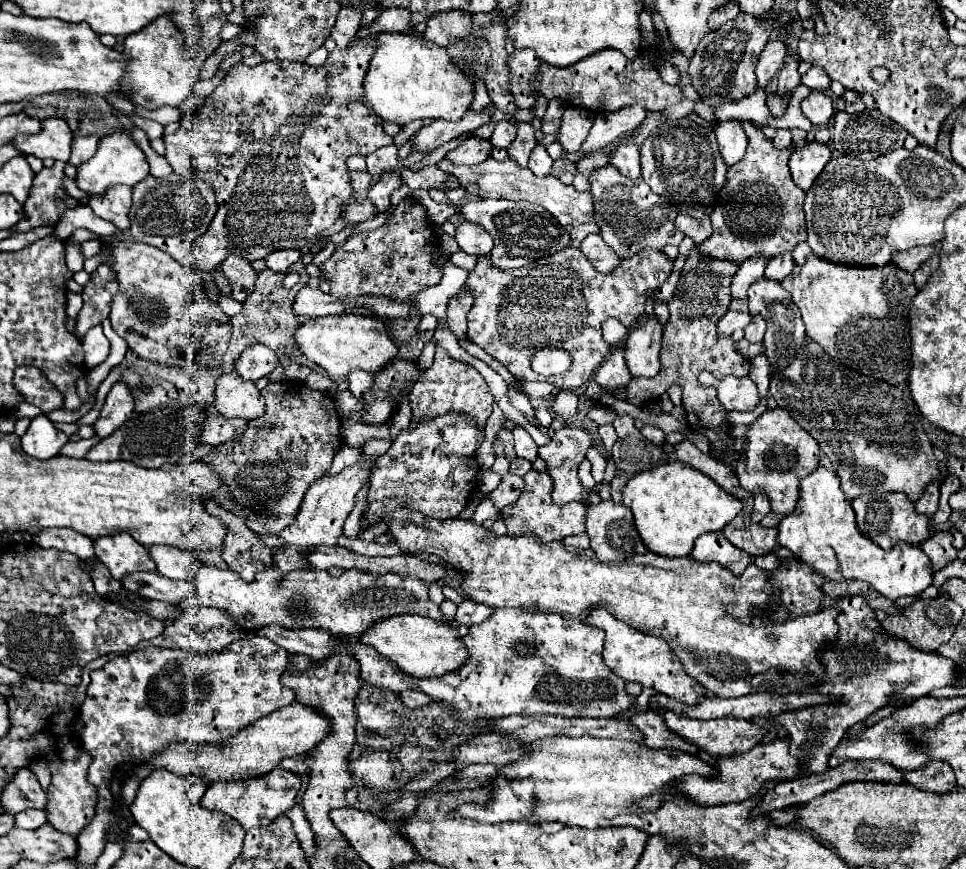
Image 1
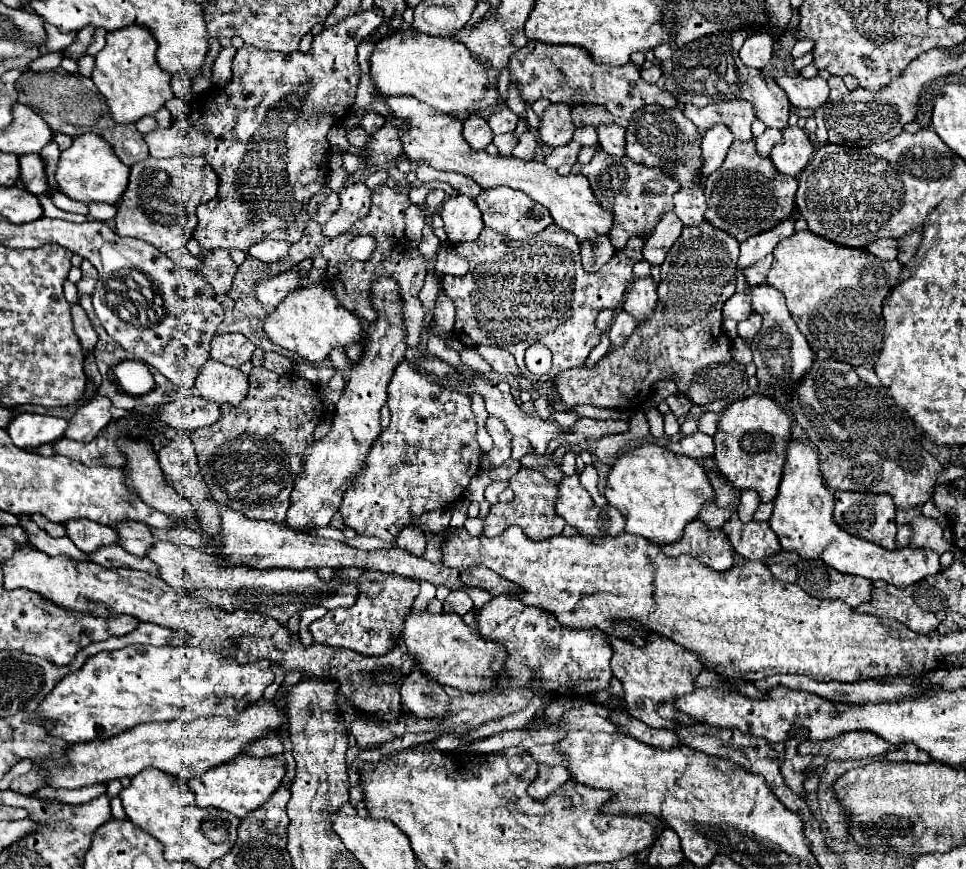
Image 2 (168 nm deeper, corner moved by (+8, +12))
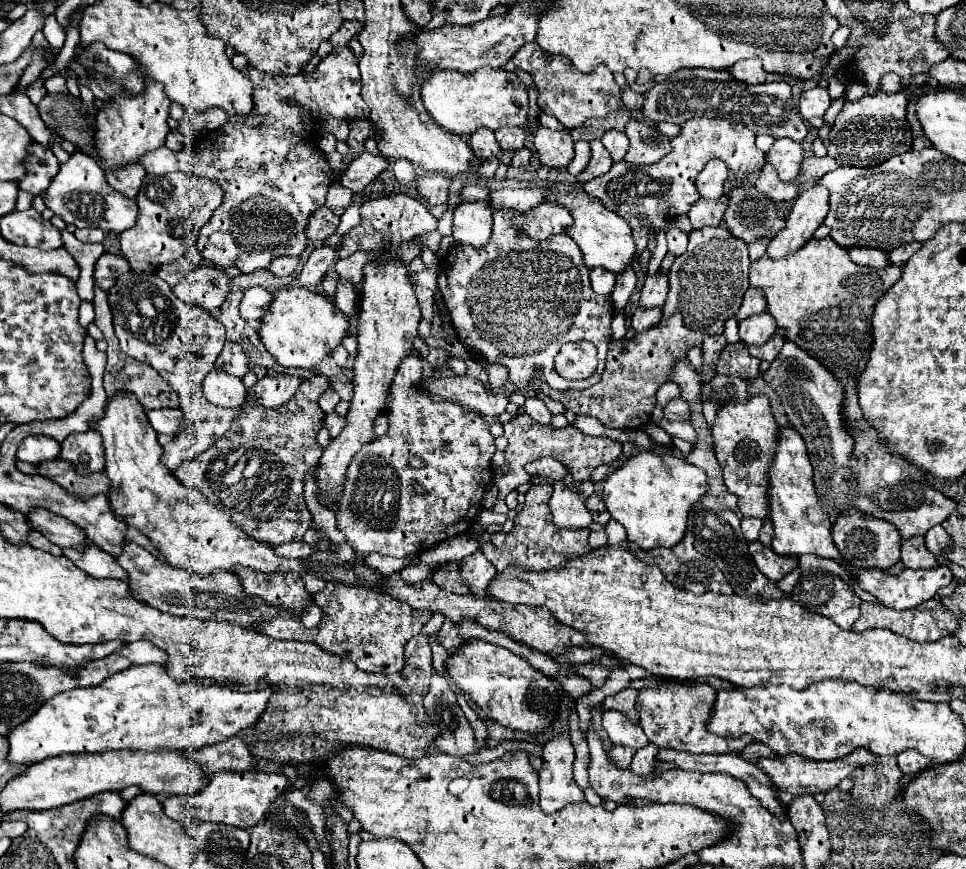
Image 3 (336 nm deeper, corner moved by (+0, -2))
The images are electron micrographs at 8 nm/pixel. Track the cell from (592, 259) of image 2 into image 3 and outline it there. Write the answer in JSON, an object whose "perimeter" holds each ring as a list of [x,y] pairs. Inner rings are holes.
{"perimeter":[[[597,267],[597,269],[591,269],[591,289],[599,295],[609,295],[613,291],[613,285],[615,285],[615,273],[603,269],[603,267]]]}

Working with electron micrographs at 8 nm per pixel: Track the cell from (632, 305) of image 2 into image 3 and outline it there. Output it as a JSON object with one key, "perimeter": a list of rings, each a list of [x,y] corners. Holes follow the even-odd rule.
{"perimeter":[[[657,271],[655,275],[645,277],[645,285],[641,289],[641,307],[661,307],[663,299],[667,295],[667,275],[663,271]]]}

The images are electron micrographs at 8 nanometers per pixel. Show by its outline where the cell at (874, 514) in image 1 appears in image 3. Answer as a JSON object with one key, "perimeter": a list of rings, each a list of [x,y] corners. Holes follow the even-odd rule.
{"perimeter":[[[851,511],[851,515],[839,515],[835,525],[833,525],[833,543],[841,553],[841,559],[849,563],[855,569],[889,569],[899,561],[899,545],[901,545],[901,535],[891,523],[883,523],[883,519],[867,517],[861,511]]]}

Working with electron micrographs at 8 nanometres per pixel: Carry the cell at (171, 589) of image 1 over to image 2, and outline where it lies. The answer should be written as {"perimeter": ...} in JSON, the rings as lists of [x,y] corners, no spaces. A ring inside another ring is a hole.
{"perimeter":[[[111,545],[111,547],[103,547],[95,553],[89,555],[89,559],[105,569],[117,569],[117,567],[125,567],[125,569],[137,569],[143,573],[159,573],[159,567],[147,559],[147,557],[139,557],[139,555],[131,555],[127,553],[123,547],[119,545]]]}

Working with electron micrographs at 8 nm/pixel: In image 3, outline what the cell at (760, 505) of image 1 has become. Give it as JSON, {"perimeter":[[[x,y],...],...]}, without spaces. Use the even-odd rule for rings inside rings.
{"perimeter":[[[745,517],[745,519],[741,521],[741,529],[743,529],[745,539],[747,539],[747,541],[757,541],[761,525],[763,525],[761,519],[747,519],[747,517]]]}

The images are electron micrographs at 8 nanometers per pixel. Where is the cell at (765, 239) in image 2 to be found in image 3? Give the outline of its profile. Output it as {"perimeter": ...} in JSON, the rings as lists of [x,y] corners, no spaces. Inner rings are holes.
{"perimeter":[[[815,183],[799,193],[795,205],[787,217],[785,229],[775,235],[767,247],[767,253],[773,257],[783,257],[795,253],[803,247],[813,231],[823,223],[829,211],[829,191],[827,187]]]}

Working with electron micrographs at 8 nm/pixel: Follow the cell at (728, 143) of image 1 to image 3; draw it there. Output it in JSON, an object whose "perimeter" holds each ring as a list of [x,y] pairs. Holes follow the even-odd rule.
{"perimeter":[[[711,161],[705,165],[705,169],[697,175],[695,187],[703,199],[719,199],[723,195],[725,179],[727,179],[727,167],[725,163]]]}

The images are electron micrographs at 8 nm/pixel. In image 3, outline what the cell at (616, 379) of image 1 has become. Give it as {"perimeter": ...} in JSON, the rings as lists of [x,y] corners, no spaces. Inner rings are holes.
{"perimeter":[[[637,307],[635,313],[633,313],[633,319],[631,319],[631,327],[635,331],[645,331],[645,329],[651,329],[655,327],[659,321],[661,321],[663,313],[659,307],[653,307],[653,309],[645,309],[645,307]]]}

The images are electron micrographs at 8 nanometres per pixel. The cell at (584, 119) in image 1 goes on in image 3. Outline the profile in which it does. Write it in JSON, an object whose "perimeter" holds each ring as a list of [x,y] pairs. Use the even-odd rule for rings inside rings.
{"perimeter":[[[539,127],[535,133],[535,153],[545,167],[565,171],[567,163],[573,159],[573,139],[567,129],[553,131]]]}

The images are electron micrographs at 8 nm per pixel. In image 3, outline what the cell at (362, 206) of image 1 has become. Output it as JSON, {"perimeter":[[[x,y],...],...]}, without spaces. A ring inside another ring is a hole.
{"perimeter":[[[319,207],[319,211],[315,211],[315,215],[311,215],[307,227],[305,227],[305,237],[307,241],[319,243],[327,237],[331,237],[337,231],[339,225],[339,217],[333,215],[327,207]]]}

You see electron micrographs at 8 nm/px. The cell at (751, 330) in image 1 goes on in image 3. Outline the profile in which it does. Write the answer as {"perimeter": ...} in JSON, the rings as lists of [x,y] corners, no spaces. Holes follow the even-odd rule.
{"perimeter":[[[775,335],[763,347],[749,347],[749,353],[751,353],[751,357],[765,359],[765,361],[771,363],[771,359],[775,359],[775,355],[781,351],[783,343],[785,343],[785,339],[781,335]]]}

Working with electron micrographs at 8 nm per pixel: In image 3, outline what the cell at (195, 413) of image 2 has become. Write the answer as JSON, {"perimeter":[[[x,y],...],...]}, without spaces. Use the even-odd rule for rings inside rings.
{"perimeter":[[[153,409],[147,411],[147,421],[157,433],[175,435],[181,431],[181,411],[179,409]]]}

